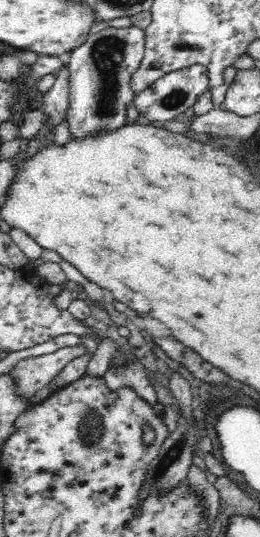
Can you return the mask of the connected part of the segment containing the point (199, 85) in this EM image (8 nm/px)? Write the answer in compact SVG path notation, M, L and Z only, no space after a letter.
M195 64L165 74L159 80L150 84L134 98L134 106L139 112L140 120L143 122L173 122L173 120L184 119L183 115L189 108L193 108L196 100L201 94L210 90L209 69L206 66Z

